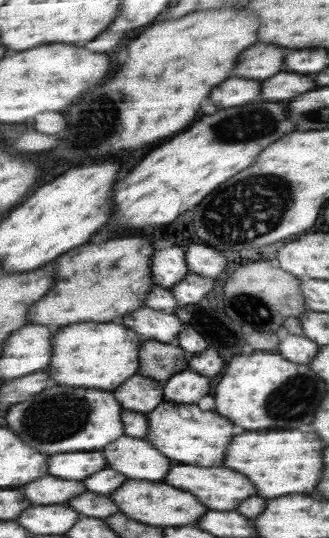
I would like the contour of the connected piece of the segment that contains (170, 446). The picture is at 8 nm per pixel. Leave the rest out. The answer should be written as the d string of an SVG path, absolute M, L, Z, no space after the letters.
M161 402L149 416L149 436L147 440L151 444L157 444L165 456L173 462L181 464L205 464L209 466L221 466L225 448L229 446L233 438L233 424L215 414L215 412L203 412L195 404L173 404L173 402Z

